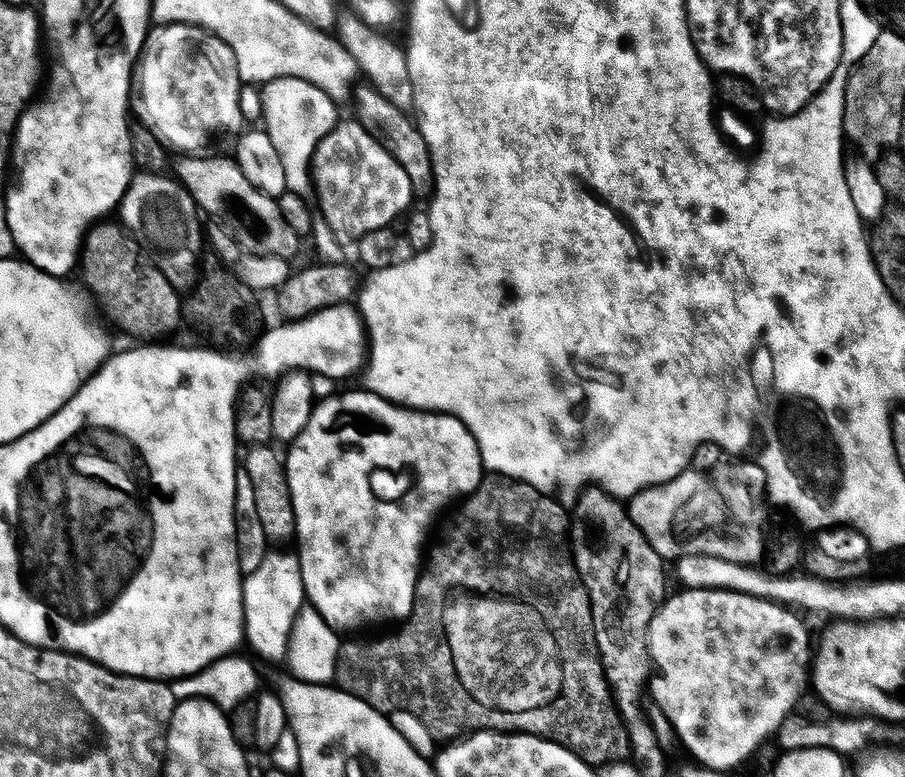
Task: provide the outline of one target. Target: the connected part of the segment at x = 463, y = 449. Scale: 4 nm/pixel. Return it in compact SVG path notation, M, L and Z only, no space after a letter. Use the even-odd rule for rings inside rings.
M367 390L348 392L345 396L332 394L327 399L328 408L340 412L340 420L348 416L344 440L352 440L352 436L360 440L360 520L348 520L348 524L360 524L360 528L348 528L348 532L360 532L360 536L304 536L308 540L308 552L298 552L298 559L307 603L329 626L339 625L352 634L364 630L365 621L405 616L418 600L420 560L422 564L425 551L420 536L428 532L421 516L427 512L434 516L451 500L459 501L477 492L485 483L486 469L476 439L458 418L393 404ZM352 424L360 424L360 432Z

